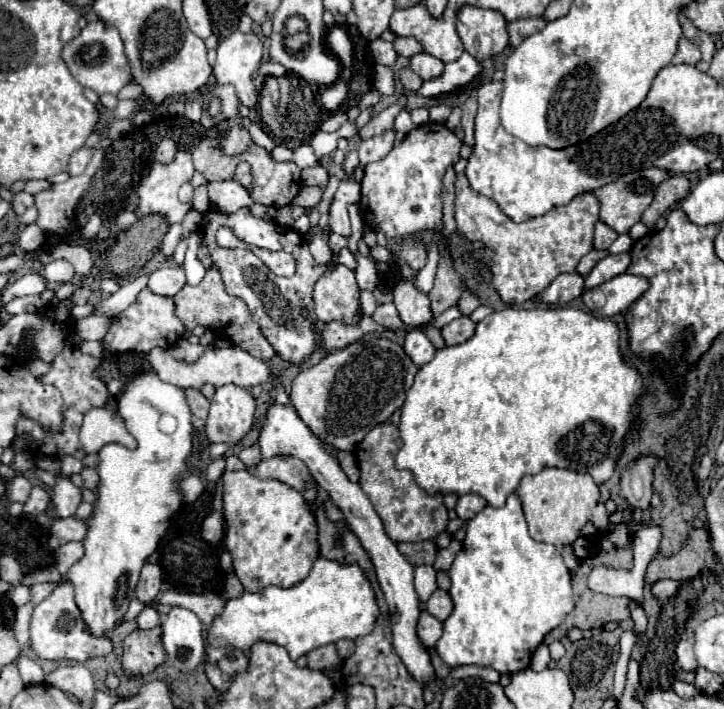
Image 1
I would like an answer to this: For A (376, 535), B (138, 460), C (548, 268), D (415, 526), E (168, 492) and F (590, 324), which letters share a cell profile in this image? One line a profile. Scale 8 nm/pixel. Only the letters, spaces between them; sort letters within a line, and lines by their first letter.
A
B E
C
D
F

